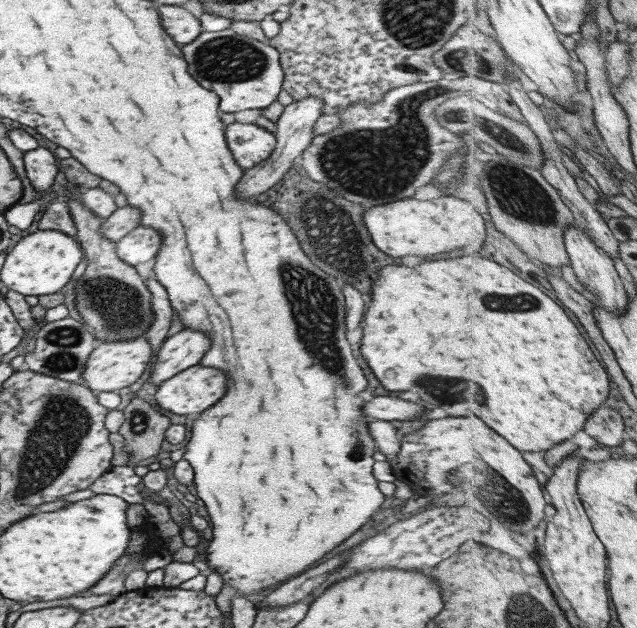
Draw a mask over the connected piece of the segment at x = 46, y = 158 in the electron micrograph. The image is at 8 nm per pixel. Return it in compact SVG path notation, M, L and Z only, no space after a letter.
M38 146L22 152L22 163L26 172L25 178L38 194L51 186L57 168L54 155L48 149Z

